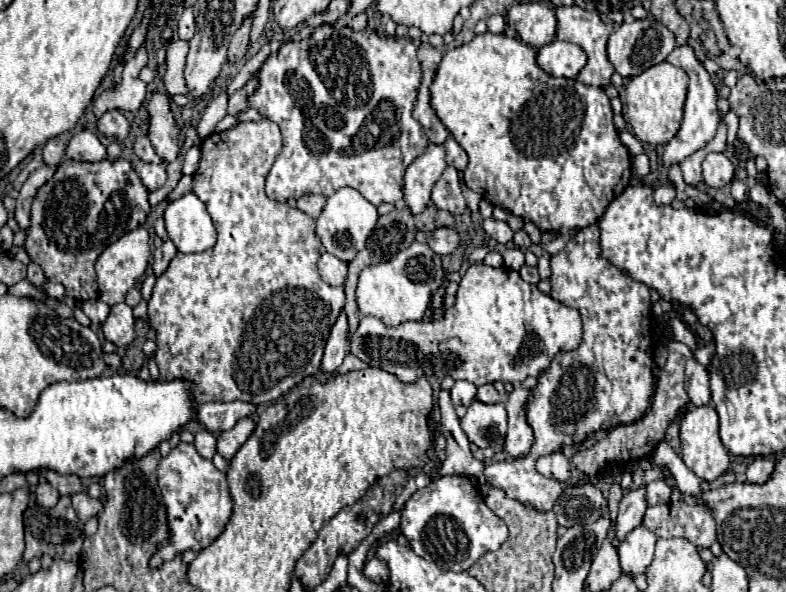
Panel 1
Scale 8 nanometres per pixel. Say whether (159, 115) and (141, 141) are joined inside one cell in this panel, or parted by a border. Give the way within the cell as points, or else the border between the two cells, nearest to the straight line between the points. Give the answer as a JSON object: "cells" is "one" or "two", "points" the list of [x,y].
{"cells":"two","points":[[147,135],[147,137],[150,139],[150,142],[152,143],[152,146],[155,148],[155,151],[162,157],[163,163]]}

